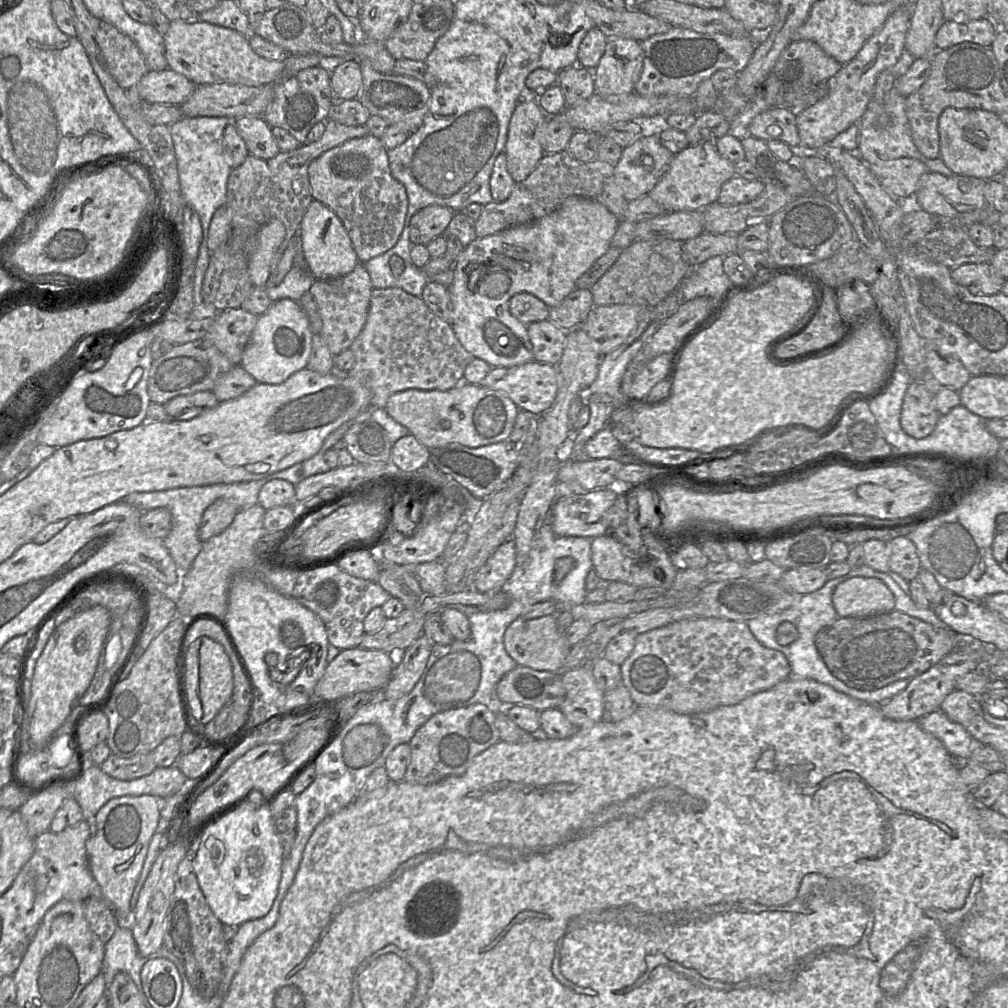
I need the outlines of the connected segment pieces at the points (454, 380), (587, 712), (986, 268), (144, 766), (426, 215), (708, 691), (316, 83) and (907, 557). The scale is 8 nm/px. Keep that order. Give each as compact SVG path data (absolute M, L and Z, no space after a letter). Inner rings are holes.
M401 288L374 289L366 323L350 346L355 363L348 376L364 383L372 392L371 407L385 408L388 399L395 393L408 389L452 389L464 382L464 371L475 358L457 339L451 325L437 317L421 299Z
M580 665L561 672L566 690L560 711L577 728L586 728L602 721L604 691L599 687L591 666Z
M990 263L963 264L951 269L953 280L976 296L1001 292L1005 278Z
M152 752L132 757L119 757L111 753L100 768L113 778L129 781L151 774L157 765Z
M438 204L417 211L410 222L411 243L428 245L436 237L443 235L455 213L451 208Z
M711 617L684 619L637 635L632 653L621 665L621 675L622 684L638 706L690 715L735 705L751 695L769 690L788 679L791 669L786 656L760 644L747 623Z
M312 66L289 78L282 78L273 85L273 99L263 118L271 127L283 128L301 145L305 144L311 128L327 120L330 108L336 101L330 85L330 73L320 66Z
M906 536L897 537L886 543L890 570L908 582L916 579L921 570L921 563L914 543Z

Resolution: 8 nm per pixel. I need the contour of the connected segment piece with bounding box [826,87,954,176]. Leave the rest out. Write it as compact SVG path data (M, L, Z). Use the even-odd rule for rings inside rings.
M895 87L891 89L890 96L886 98L884 107L885 112L890 116L890 123L887 126L878 125L881 106L876 104L872 97L859 125L853 124L838 134L827 144L826 149L856 152L858 157L867 165L900 158L914 158L925 164L929 172L936 172L945 176L954 174L941 157L930 159L919 152L912 139L911 127L906 113L906 97L899 94Z

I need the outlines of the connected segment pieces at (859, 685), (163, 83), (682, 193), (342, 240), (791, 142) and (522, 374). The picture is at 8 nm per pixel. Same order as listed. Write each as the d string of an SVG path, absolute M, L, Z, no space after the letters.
M896 610L869 617L838 617L832 625L821 629L815 637L816 648L832 674L848 686L863 691L878 690L902 679L912 680L964 642L971 641L962 639L950 628L936 628Z
M167 68L146 73L138 85L138 92L148 103L181 105L193 94L196 86L184 75Z
M690 145L674 156L669 170L647 195L669 213L702 210L716 202L724 183L735 176L735 164L723 157L715 145Z
M313 199L299 228L300 248L307 269L316 280L346 275L360 262L342 221L322 202Z
M771 108L758 114L751 122L749 133L763 140L780 140L793 149L801 149L796 113L785 108Z
M535 360L513 367L492 368L478 385L505 393L520 410L541 416L553 405L558 391L558 370L556 366Z

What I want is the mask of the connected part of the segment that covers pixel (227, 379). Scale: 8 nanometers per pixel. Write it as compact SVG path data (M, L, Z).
M234 365L215 383L212 392L219 403L235 399L258 383L241 365Z

